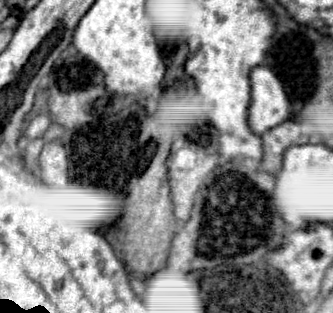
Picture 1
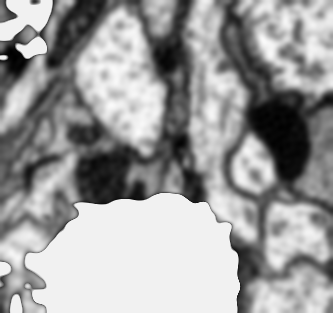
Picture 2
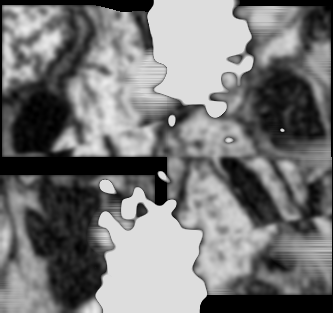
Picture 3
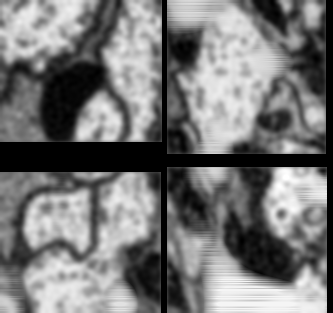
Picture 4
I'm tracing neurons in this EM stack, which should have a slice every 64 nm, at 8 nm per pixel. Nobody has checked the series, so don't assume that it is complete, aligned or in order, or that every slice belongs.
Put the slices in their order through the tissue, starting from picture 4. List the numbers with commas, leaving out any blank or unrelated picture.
4, 2, 3, 1

